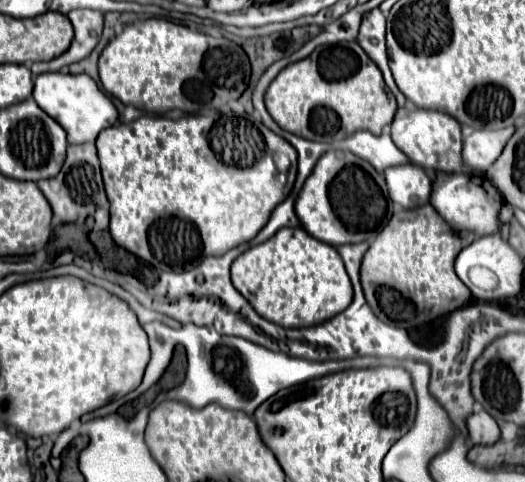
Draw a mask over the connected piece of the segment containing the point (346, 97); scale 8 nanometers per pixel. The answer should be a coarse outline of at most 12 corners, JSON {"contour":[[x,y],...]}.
{"contour":[[356,41],[286,65],[264,101],[322,143],[380,133],[396,113]]}

